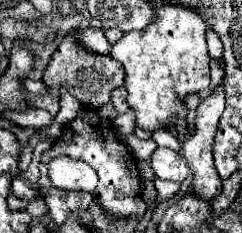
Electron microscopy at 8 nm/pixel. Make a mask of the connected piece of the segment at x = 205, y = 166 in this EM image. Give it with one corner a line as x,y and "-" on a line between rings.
222,83
212,91
210,97
202,99
202,103
198,105
196,109
196,127
194,127
194,133
182,141
182,147
184,147
184,157
186,161
190,163
188,167
192,169
194,173
194,179
192,179
192,185
194,185
194,191
204,197
204,199
210,199
210,197
216,197
220,195
222,191
222,179
218,177
218,171
214,167
214,157
212,157
212,143
214,143
214,135
216,135
216,127
218,127
218,121
222,117
222,111
226,107
226,101
224,101
224,89
222,89

